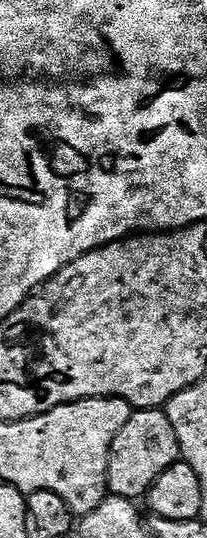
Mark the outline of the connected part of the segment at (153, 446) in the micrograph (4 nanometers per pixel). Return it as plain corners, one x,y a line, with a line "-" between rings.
140,408
132,411
129,422
121,426
117,438
111,443
111,457
107,471
107,491
110,495
138,501
146,497
151,484
169,466
180,463
179,443
166,411
158,408

